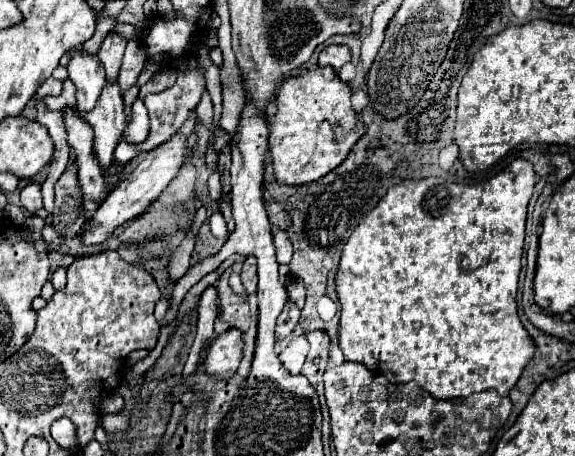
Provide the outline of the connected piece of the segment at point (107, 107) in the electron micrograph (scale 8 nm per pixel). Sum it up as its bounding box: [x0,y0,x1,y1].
[81,84,125,176]

